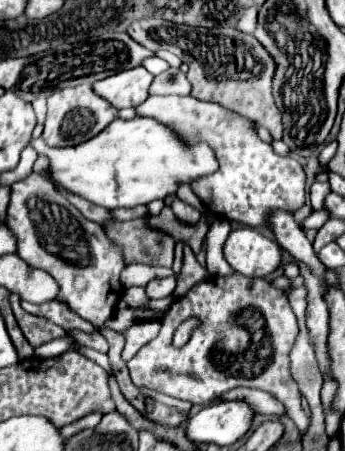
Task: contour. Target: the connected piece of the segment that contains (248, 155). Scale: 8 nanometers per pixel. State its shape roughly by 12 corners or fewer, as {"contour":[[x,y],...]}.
{"contour":[[148,96],[136,116],[208,142],[192,180],[216,218],[270,230],[306,204],[300,162],[256,124],[194,96]]}

